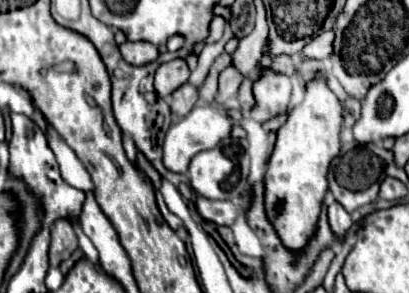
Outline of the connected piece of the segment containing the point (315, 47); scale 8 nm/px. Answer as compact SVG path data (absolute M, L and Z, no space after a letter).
M325 30L319 36L315 36L315 40L311 40L309 46L305 46L305 54L309 58L323 60L333 52L333 40L335 40L335 32L333 30Z

